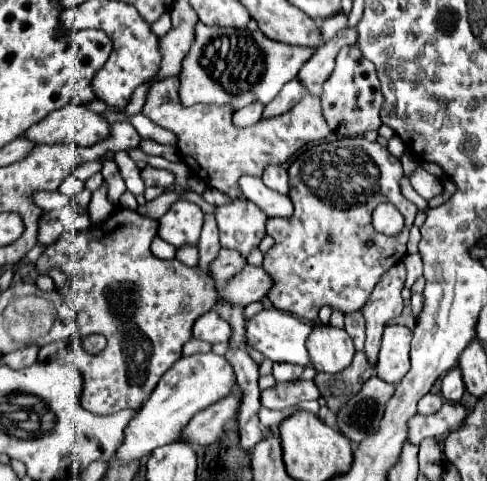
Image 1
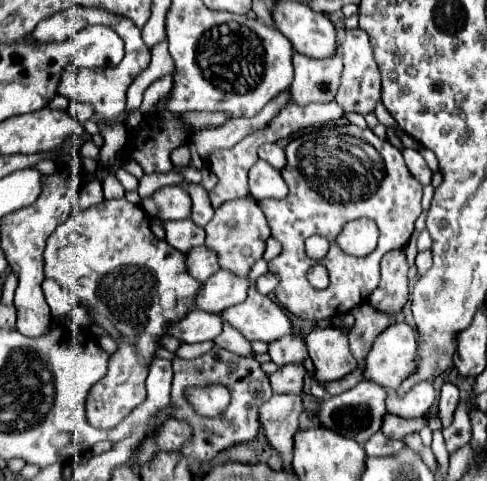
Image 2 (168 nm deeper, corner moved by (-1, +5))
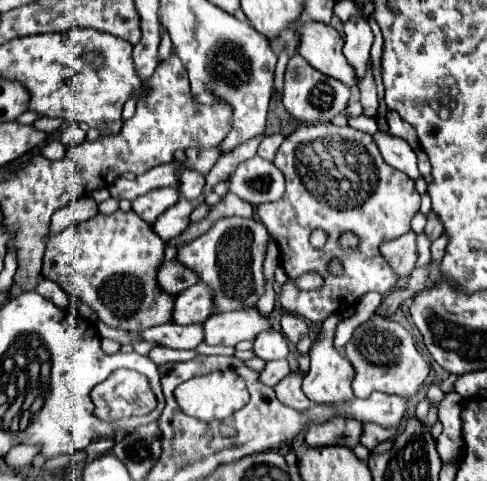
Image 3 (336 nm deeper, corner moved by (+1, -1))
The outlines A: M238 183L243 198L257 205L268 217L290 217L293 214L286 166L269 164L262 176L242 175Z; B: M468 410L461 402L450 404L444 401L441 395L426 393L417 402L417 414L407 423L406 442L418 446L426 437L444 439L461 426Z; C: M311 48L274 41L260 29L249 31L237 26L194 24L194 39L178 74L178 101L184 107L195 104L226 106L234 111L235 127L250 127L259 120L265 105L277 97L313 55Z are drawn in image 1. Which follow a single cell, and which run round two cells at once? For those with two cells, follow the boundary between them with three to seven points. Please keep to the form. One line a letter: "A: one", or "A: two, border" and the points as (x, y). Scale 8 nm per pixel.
A: two, border (262, 176), (261, 179), (271, 188), (287, 195)
B: two, border (445, 401), (431, 414), (417, 414)
C: two, border (264, 105), (261, 103), (250, 103), (234, 112)

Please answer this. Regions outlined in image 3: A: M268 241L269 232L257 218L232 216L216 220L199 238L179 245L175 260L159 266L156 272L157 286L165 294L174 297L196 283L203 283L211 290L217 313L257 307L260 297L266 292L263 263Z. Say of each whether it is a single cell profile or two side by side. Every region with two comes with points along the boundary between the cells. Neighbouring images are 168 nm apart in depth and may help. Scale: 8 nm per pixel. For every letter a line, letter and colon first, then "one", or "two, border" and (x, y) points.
A: two, border (174, 260), (191, 269), (197, 276), (198, 282)

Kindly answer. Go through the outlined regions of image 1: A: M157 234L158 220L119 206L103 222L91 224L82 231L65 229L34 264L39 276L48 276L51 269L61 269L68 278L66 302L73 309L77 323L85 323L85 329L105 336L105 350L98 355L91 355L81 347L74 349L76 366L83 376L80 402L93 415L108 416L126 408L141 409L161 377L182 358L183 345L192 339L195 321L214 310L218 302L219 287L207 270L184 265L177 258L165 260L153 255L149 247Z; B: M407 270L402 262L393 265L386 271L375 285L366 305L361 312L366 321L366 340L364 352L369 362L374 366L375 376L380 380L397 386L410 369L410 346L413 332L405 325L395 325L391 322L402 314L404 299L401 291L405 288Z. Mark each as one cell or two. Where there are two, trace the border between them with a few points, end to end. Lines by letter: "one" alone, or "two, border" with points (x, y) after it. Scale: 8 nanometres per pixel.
A: one
B: two, border (390, 324), (382, 332), (374, 366)

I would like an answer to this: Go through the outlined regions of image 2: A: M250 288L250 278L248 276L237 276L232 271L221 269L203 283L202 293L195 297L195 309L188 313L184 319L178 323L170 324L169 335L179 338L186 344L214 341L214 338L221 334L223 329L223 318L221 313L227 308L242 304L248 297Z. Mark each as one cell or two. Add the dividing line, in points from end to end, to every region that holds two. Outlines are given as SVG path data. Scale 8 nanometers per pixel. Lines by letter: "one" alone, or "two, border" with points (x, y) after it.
A: two, border (195, 309), (198, 308), (220, 314)

